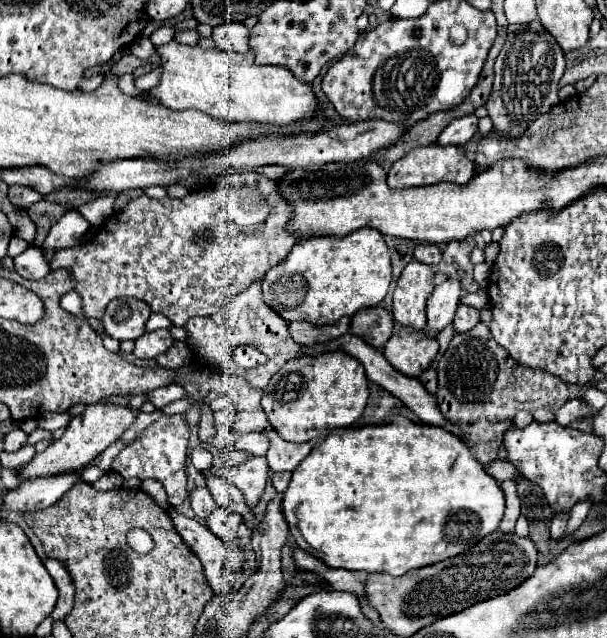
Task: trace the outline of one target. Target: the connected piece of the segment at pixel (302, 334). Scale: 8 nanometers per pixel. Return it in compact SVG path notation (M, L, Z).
M339 319L339 323L327 325L327 327L317 327L317 325L303 323L303 321L291 323L291 337L303 347L313 347L317 343L333 341L345 335L347 331L349 331L349 319Z

